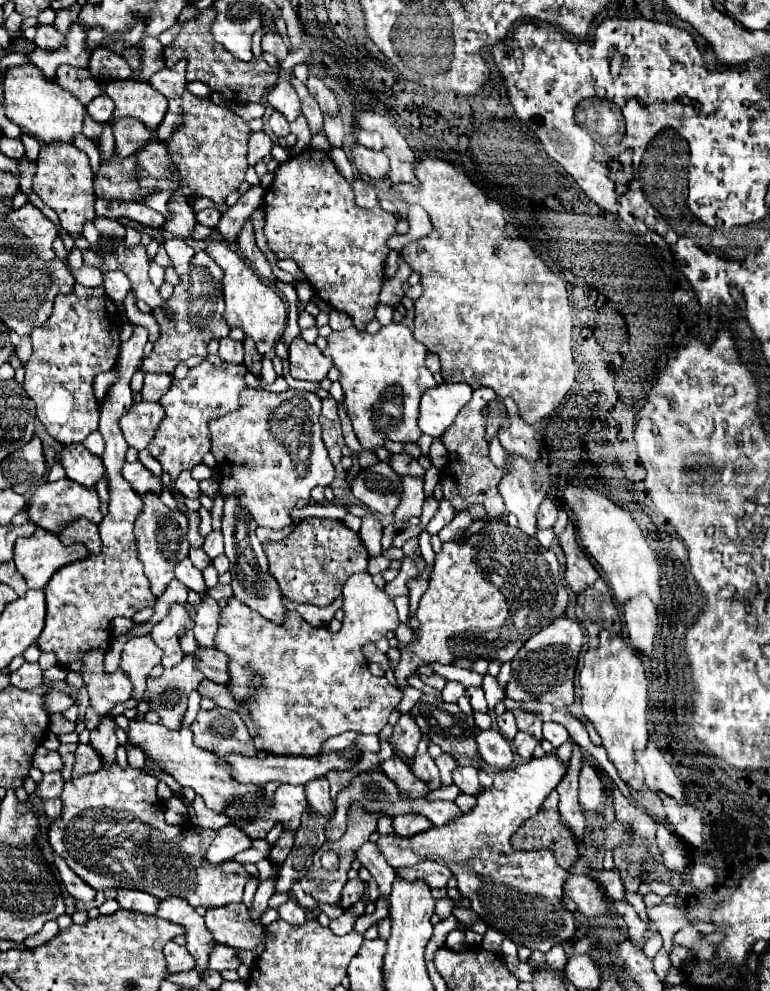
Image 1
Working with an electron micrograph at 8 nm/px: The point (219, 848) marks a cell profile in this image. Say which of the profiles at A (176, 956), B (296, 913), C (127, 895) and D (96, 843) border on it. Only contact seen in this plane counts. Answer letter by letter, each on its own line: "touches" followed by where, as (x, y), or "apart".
A: apart
B: apart
C: apart
D: touches (210, 843)

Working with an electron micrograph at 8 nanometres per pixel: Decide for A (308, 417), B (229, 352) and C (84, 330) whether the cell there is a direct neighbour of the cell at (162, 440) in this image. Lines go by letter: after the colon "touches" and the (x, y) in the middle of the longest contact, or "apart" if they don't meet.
A: touches (222, 415)
B: touches (234, 363)
C: apart

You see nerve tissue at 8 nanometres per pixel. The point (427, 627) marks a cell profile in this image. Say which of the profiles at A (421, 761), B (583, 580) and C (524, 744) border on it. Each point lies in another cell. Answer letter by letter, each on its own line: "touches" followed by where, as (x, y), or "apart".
A: apart
B: touches (565, 581)
C: apart

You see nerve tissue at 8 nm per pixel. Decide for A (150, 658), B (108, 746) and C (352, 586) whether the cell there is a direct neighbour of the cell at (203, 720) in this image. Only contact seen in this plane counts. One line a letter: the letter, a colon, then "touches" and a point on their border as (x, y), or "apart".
A: apart
B: apart
C: touches (253, 744)

